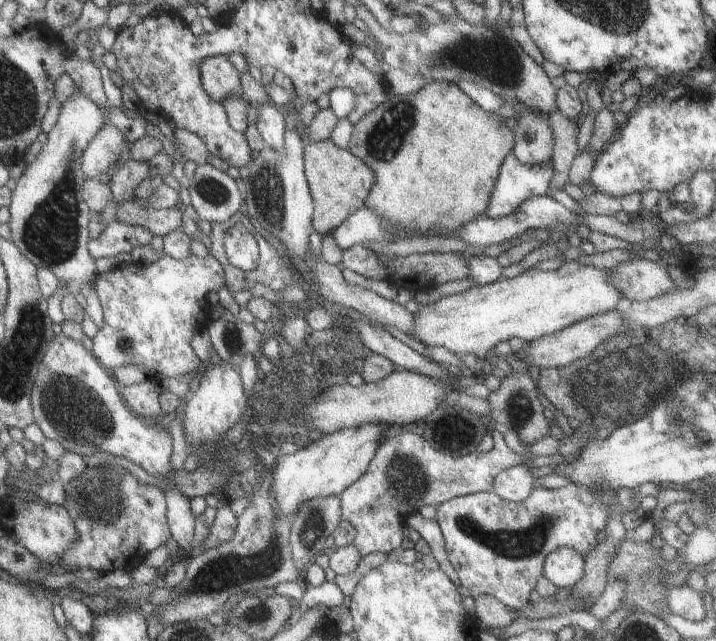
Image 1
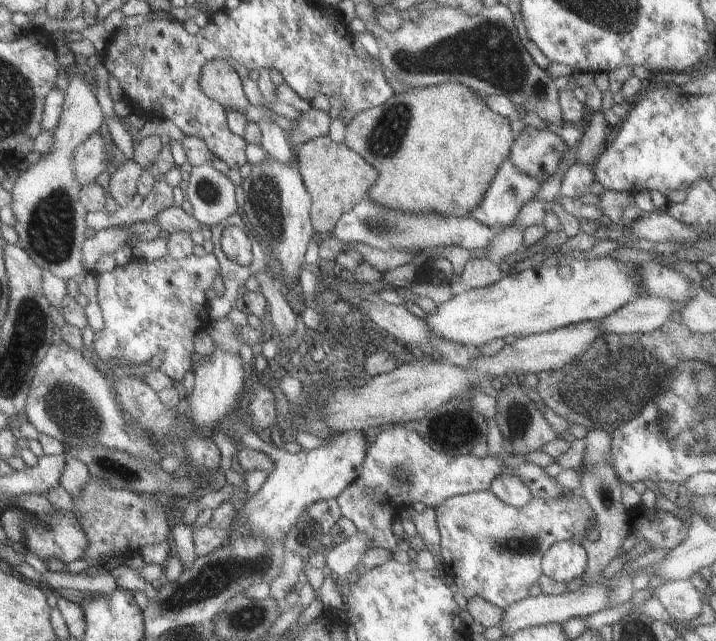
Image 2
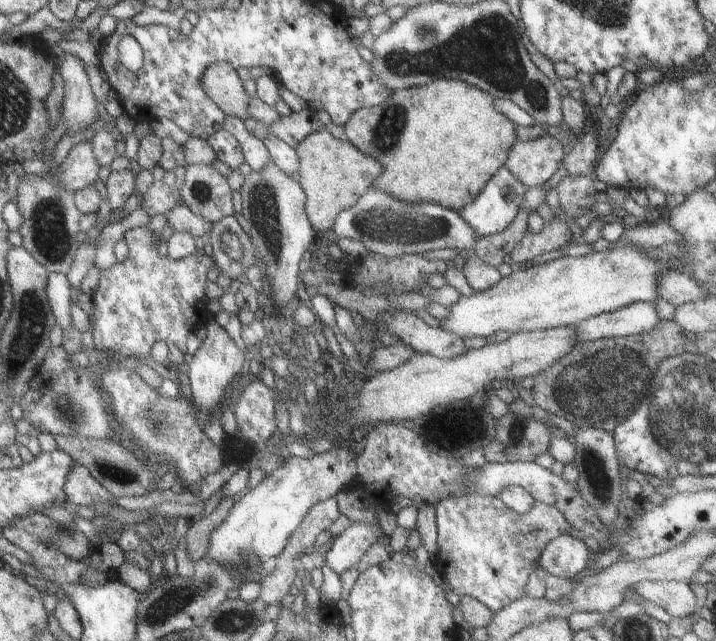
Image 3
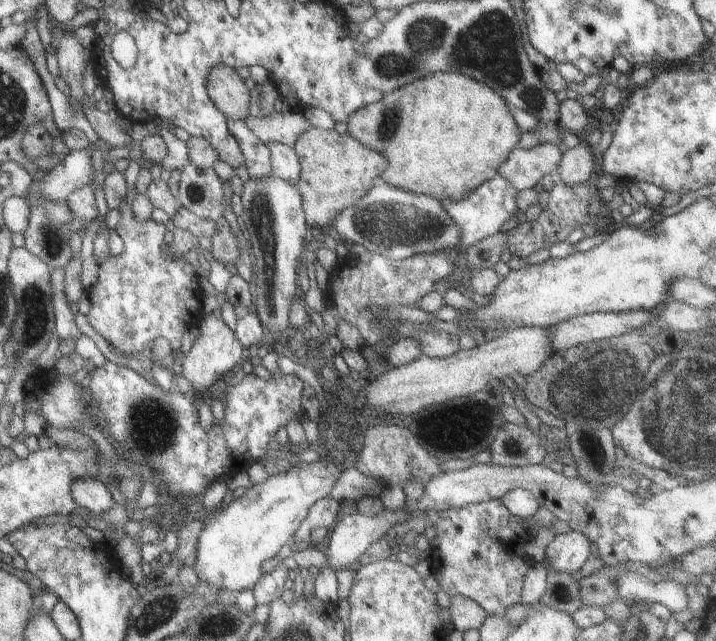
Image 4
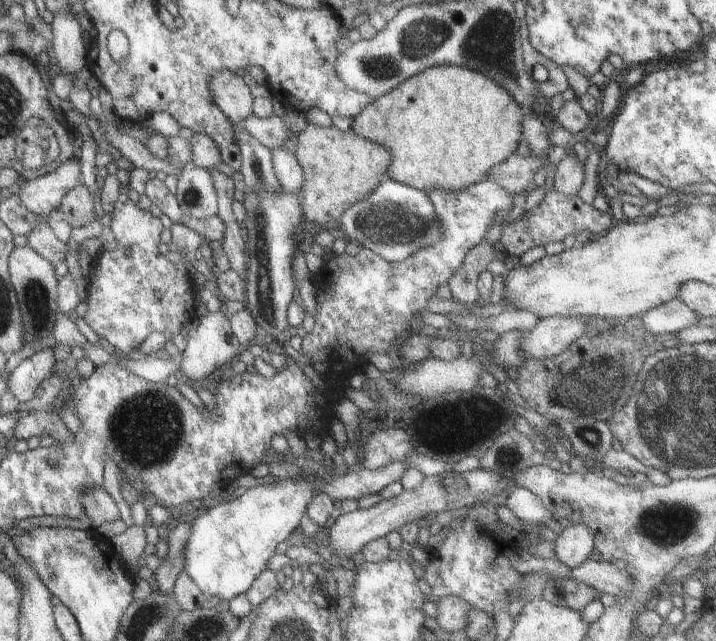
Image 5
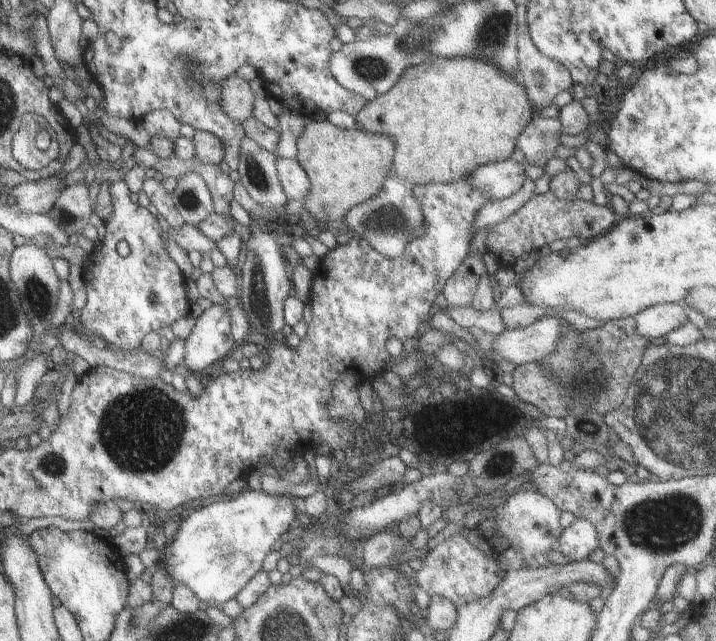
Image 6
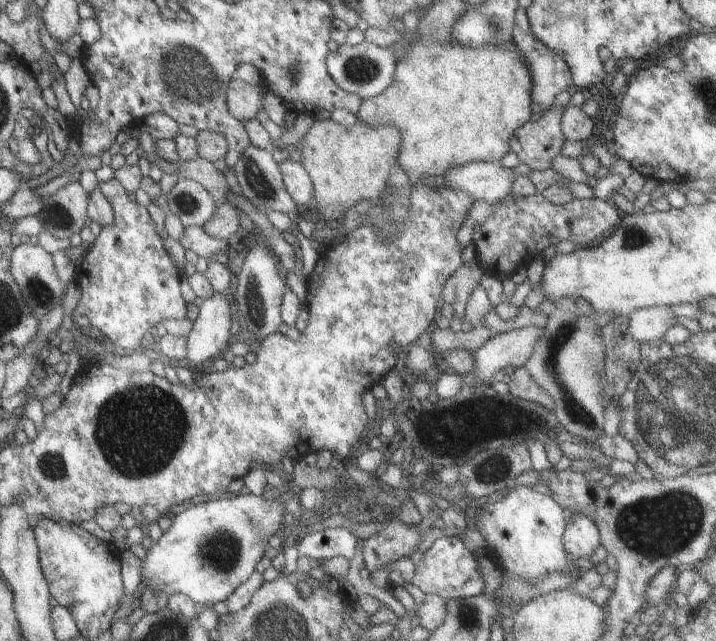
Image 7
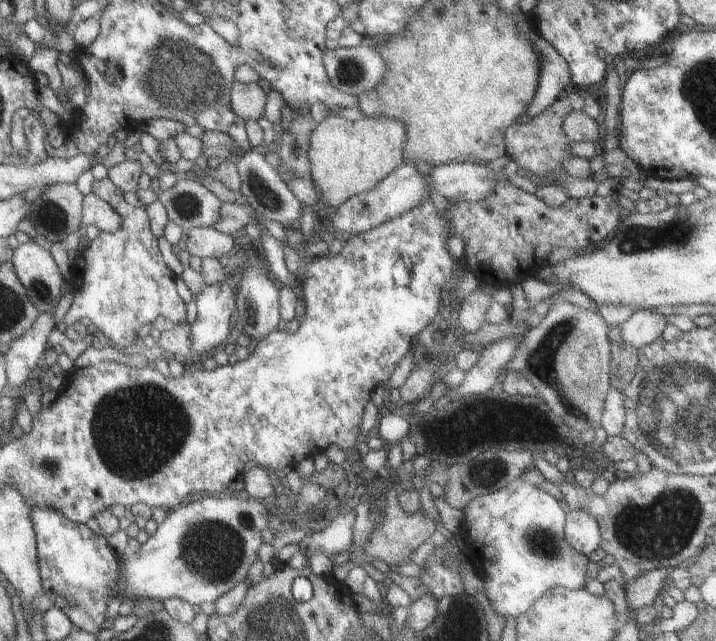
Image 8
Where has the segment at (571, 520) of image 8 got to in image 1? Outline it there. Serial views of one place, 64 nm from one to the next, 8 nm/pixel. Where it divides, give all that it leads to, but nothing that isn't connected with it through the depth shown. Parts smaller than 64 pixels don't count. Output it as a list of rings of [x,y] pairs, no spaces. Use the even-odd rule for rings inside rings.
[[[560,547],[543,564],[543,575],[559,589],[573,587],[584,576],[585,558],[576,549]]]

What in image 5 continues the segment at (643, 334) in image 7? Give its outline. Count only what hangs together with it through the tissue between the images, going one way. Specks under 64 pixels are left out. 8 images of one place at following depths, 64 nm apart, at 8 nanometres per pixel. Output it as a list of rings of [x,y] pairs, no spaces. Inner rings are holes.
[[[672,299],[639,316],[643,327],[650,333],[678,333],[692,325],[700,326],[700,315],[678,299]]]

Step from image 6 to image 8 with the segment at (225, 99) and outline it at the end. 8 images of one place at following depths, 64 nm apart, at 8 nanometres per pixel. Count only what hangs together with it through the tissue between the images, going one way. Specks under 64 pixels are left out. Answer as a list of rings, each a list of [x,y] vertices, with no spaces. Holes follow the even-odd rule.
[[[234,80],[229,96],[232,110],[245,121],[258,120],[264,112],[267,94],[262,91],[258,83],[242,83]]]

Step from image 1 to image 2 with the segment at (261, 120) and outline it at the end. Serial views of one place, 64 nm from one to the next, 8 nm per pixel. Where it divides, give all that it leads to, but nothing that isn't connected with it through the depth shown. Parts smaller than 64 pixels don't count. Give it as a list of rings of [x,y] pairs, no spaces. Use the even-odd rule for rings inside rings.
[[[270,118],[260,121],[258,124],[261,130],[260,144],[268,155],[284,164],[296,161],[296,157],[292,154],[287,134],[282,127]]]

